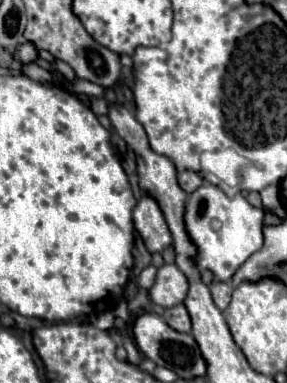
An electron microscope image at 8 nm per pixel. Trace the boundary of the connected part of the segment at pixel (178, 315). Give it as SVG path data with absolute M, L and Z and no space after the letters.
M182 303L166 309L164 311L164 321L180 333L190 333L190 315L188 315L188 311Z

